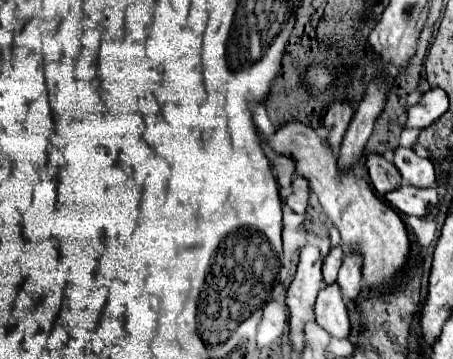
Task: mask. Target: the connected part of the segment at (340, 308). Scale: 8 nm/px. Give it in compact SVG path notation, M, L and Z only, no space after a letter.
M338 282L320 290L316 300L316 322L334 338L348 338L350 322Z

